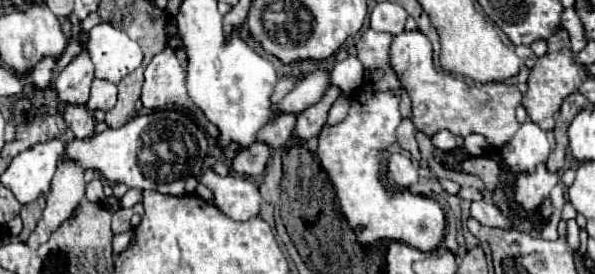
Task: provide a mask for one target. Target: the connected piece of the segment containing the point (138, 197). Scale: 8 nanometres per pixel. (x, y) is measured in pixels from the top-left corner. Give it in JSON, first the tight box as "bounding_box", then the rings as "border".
{"bounding_box":[120,189,143,208],"border":[[[130,189],[120,199],[121,208],[131,208],[135,204],[142,202],[143,195],[142,191],[138,189]]]}

